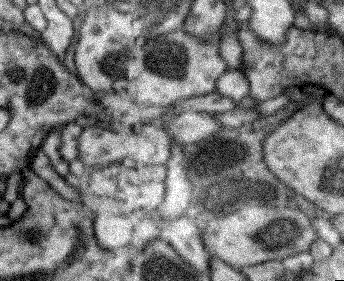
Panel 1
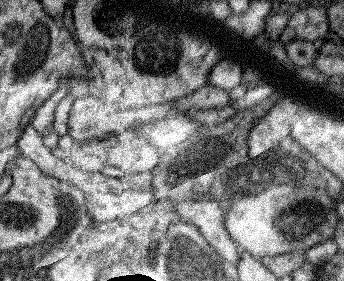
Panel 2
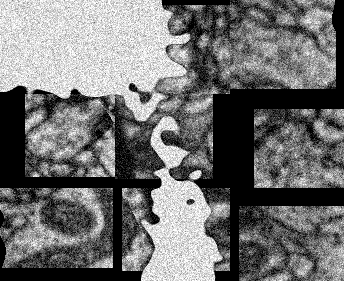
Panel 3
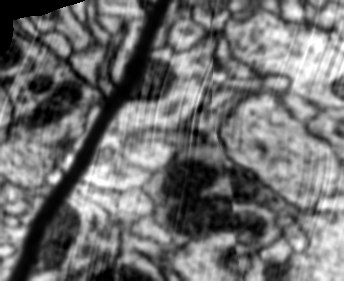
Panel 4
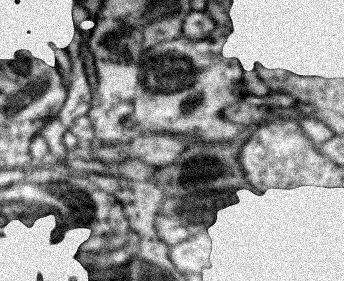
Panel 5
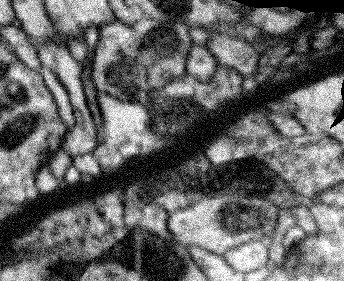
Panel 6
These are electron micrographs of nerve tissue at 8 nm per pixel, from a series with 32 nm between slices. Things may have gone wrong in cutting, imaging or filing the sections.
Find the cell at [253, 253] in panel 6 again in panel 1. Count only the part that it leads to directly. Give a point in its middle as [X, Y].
[271, 272]

